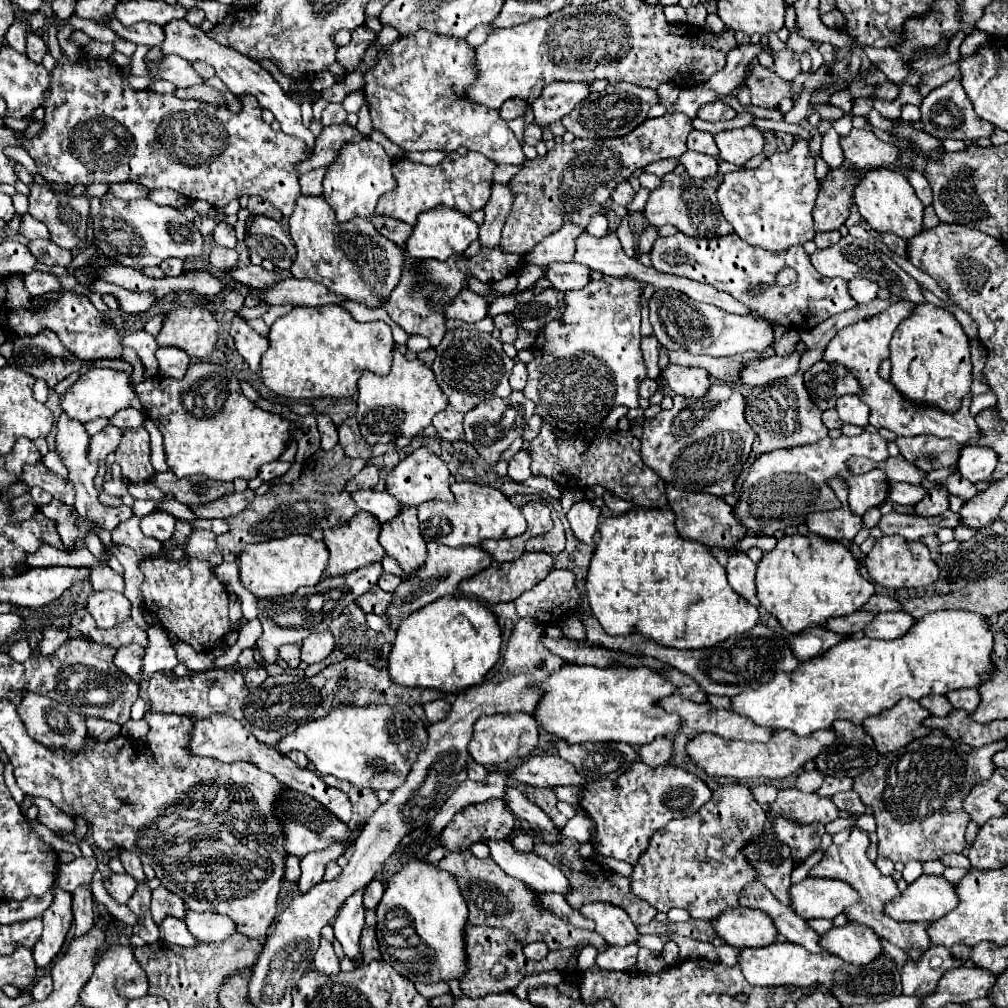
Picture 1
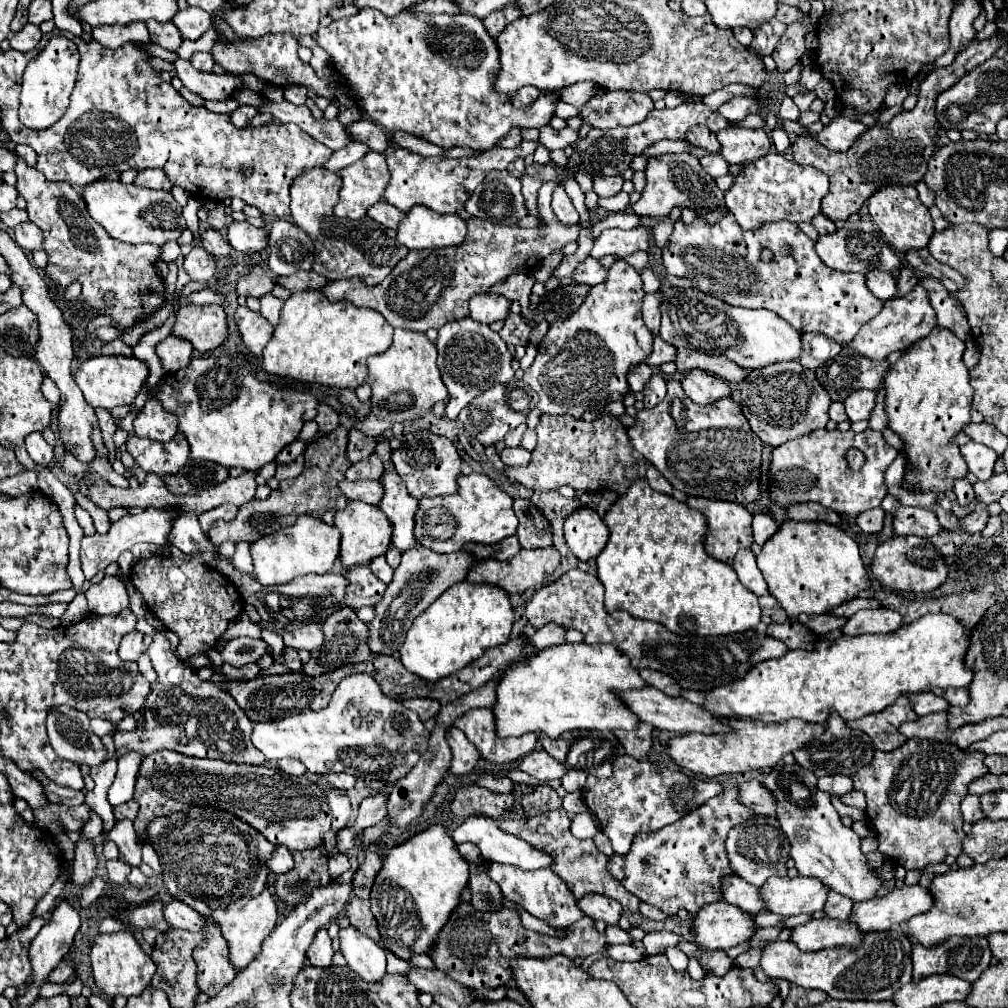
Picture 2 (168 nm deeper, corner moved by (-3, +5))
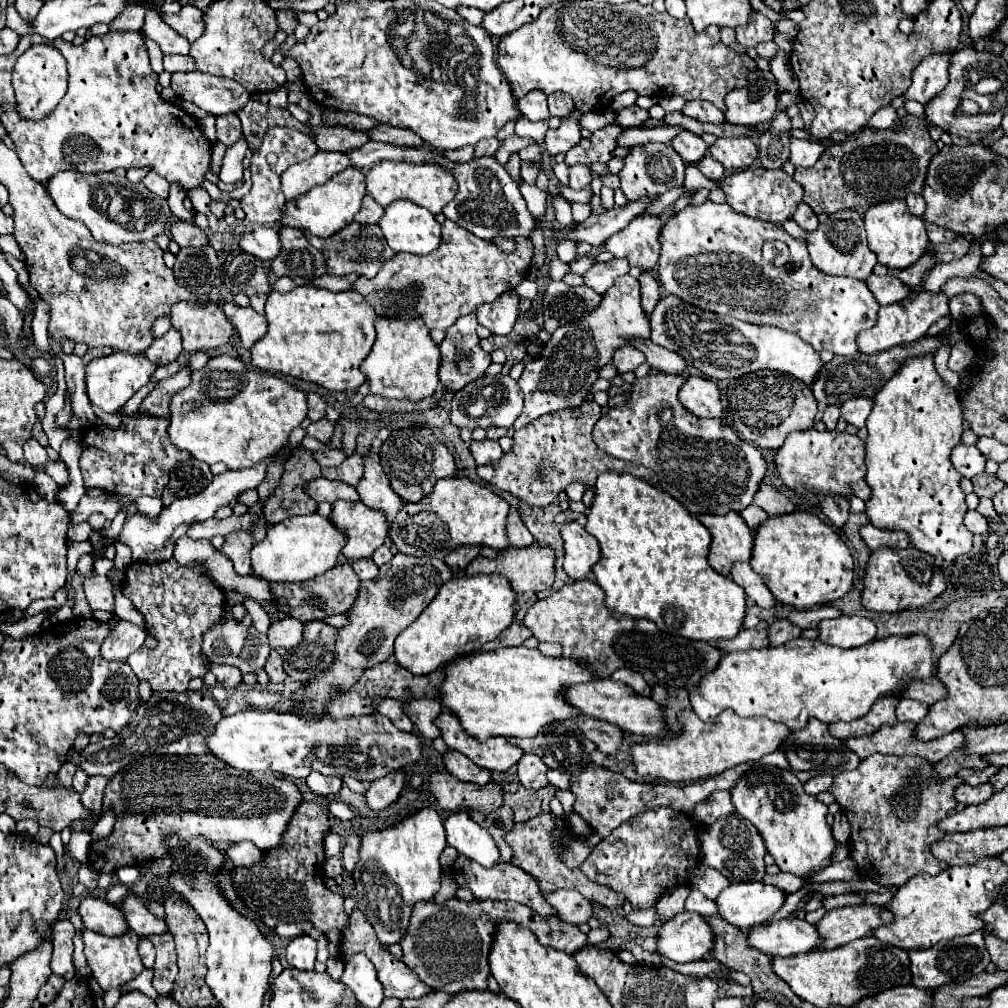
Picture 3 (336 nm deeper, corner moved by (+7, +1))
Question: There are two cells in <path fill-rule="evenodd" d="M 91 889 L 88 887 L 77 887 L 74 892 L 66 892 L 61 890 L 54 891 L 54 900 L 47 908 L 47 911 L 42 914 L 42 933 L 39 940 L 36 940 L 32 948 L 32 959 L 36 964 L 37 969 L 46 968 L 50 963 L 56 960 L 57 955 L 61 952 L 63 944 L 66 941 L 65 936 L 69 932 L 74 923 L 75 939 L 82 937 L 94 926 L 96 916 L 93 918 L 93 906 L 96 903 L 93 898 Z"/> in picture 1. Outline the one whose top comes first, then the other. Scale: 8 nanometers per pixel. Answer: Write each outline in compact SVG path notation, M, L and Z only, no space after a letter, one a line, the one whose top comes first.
M77 887L72 892L72 911L74 914L75 939L82 937L94 926L96 916L93 918L93 906L96 903L91 889L88 887Z
M55 890L53 902L42 914L41 936L32 948L32 959L37 969L46 968L56 960L73 923L72 893Z

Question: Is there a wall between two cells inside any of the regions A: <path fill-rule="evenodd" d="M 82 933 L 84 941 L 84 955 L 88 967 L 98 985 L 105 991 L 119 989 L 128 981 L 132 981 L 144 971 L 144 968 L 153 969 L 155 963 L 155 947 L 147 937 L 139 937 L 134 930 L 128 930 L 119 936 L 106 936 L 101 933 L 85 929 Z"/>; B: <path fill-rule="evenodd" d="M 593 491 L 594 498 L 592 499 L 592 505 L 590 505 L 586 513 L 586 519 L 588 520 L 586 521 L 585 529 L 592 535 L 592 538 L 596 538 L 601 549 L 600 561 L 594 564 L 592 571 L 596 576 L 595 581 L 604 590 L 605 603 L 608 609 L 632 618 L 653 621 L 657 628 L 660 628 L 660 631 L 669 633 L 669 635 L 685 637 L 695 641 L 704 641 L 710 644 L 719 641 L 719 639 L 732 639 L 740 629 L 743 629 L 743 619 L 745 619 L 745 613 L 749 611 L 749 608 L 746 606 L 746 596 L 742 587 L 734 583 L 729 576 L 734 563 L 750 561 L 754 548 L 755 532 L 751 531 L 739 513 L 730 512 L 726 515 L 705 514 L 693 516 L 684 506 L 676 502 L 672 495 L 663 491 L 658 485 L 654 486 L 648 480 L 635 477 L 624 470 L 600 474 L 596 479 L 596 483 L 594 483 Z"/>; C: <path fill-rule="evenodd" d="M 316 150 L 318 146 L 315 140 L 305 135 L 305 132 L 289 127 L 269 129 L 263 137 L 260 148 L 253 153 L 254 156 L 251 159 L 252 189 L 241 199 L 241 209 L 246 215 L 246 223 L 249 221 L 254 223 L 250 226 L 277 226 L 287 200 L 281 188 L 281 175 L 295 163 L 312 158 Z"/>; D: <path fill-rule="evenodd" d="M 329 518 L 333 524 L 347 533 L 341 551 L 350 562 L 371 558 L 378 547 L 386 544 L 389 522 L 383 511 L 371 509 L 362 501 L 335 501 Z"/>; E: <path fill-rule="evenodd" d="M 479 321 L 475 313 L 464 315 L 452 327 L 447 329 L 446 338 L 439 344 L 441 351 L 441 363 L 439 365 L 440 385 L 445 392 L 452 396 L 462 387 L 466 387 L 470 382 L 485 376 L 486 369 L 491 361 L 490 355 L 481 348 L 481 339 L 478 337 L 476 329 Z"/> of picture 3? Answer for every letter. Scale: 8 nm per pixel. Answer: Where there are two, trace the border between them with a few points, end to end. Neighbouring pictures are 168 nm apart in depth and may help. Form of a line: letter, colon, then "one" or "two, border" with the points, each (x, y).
A: two, border (140, 937), (138, 953), (144, 967)
B: two, border (697, 516), (711, 535), (707, 562), (719, 574), (728, 577)
C: one
D: one
E: one

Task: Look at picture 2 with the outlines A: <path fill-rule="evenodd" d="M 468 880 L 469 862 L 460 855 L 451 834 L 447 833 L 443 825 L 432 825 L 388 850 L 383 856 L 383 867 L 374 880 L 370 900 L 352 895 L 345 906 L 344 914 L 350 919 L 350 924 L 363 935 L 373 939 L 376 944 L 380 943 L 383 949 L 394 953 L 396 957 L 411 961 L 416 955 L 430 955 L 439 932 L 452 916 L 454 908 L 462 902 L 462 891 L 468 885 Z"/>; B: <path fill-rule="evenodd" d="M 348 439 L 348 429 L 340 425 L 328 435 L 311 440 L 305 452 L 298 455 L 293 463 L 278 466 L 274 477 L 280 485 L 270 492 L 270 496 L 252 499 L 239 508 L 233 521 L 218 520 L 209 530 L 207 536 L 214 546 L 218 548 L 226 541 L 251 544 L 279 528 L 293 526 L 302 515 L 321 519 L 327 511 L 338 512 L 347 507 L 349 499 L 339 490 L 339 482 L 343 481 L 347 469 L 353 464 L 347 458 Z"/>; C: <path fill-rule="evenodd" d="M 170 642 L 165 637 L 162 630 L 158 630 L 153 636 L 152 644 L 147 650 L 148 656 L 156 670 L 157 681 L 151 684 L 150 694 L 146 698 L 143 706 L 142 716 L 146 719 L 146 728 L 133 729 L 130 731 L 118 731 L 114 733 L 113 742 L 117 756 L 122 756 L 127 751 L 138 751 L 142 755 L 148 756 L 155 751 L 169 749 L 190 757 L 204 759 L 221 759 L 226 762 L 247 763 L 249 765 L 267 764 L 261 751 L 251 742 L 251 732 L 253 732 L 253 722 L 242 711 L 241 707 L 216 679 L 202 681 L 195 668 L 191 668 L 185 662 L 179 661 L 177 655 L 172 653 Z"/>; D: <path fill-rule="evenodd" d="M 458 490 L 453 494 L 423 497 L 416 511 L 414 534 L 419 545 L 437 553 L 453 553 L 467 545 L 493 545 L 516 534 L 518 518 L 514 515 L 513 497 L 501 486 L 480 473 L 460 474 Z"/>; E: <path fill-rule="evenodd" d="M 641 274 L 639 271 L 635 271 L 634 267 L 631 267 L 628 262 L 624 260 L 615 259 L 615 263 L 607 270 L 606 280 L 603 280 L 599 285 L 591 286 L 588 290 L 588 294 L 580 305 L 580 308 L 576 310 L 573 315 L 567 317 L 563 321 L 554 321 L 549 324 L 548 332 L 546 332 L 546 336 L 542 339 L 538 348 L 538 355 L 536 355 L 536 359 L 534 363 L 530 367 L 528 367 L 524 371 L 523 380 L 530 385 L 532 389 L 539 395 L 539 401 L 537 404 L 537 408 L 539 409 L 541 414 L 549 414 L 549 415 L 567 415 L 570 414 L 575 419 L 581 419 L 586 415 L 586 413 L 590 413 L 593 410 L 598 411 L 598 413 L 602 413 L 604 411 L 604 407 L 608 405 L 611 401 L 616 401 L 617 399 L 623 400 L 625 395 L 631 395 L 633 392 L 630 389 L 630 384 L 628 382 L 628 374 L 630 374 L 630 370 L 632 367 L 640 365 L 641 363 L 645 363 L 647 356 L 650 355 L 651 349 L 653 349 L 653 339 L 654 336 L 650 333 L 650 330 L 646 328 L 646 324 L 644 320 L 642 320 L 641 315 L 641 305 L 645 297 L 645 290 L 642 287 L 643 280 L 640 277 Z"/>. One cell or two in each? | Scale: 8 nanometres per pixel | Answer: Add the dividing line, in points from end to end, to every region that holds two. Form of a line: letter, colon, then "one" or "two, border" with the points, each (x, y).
A: two, border (369, 900), (370, 910), (376, 921), (380, 942)
B: two, border (305, 452), (302, 470), (295, 476), (280, 481)
C: one
D: one
E: one

